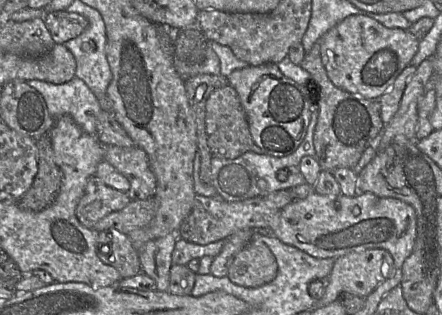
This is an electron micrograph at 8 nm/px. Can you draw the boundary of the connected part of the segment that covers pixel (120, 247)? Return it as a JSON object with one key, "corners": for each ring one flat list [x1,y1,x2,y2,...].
{"corners":[[109,229,97,233,96,236,98,257,113,266,122,279,132,278,142,271,137,251,127,235,116,229]]}

